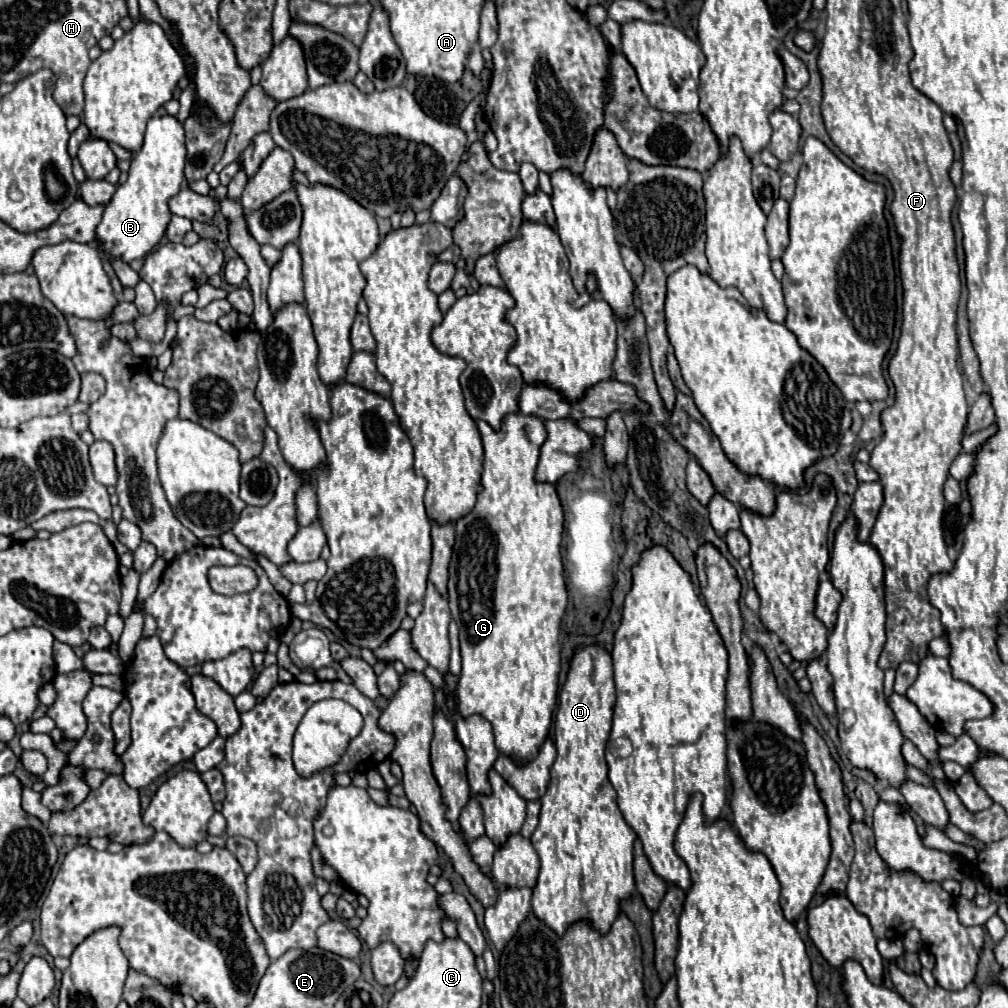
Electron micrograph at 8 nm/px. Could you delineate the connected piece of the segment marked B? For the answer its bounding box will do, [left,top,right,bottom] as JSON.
[96,114,186,262]

